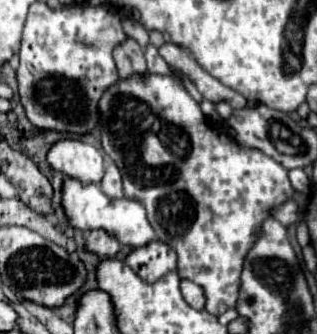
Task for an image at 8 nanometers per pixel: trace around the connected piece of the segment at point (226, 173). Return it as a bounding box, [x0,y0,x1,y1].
[98,73,294,315]

